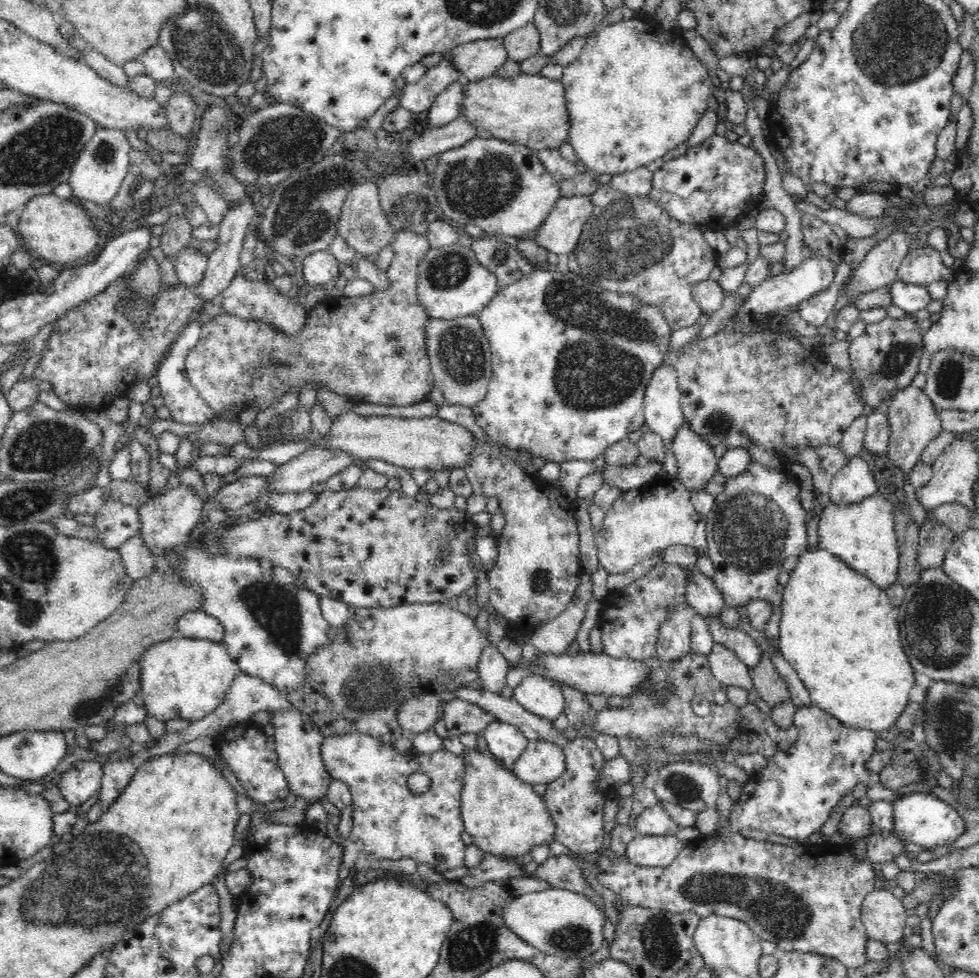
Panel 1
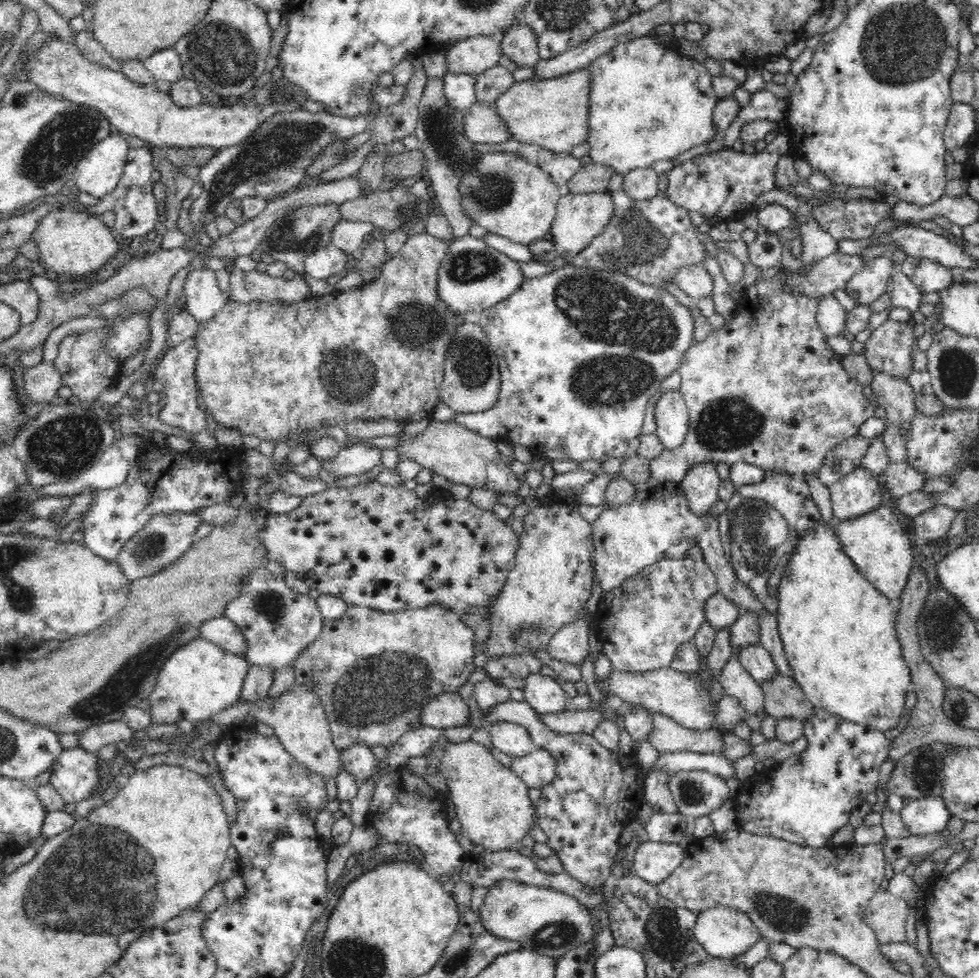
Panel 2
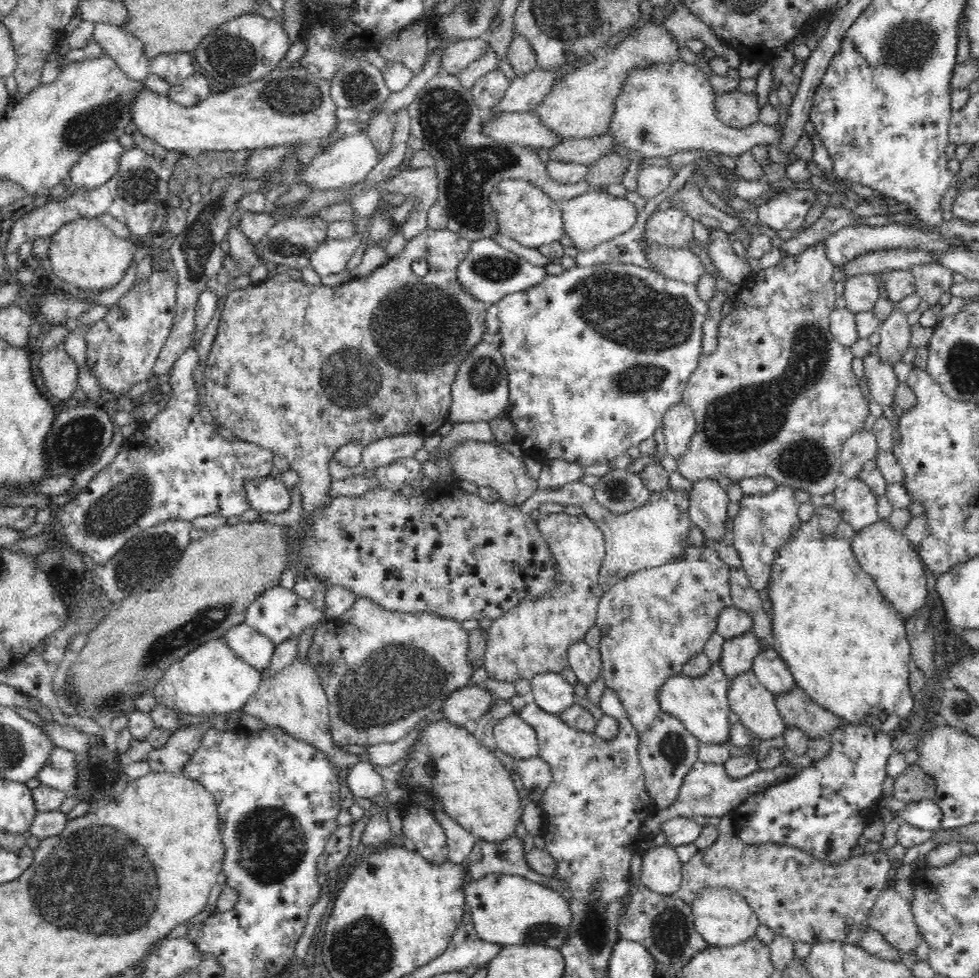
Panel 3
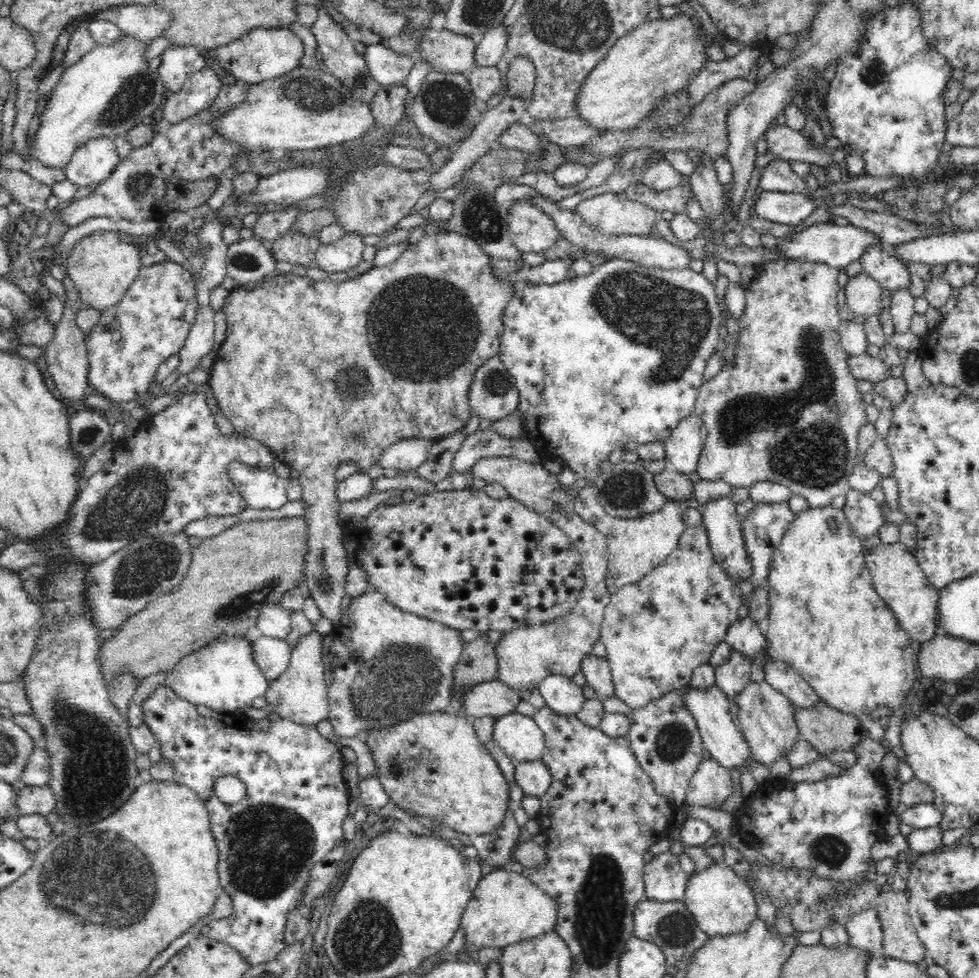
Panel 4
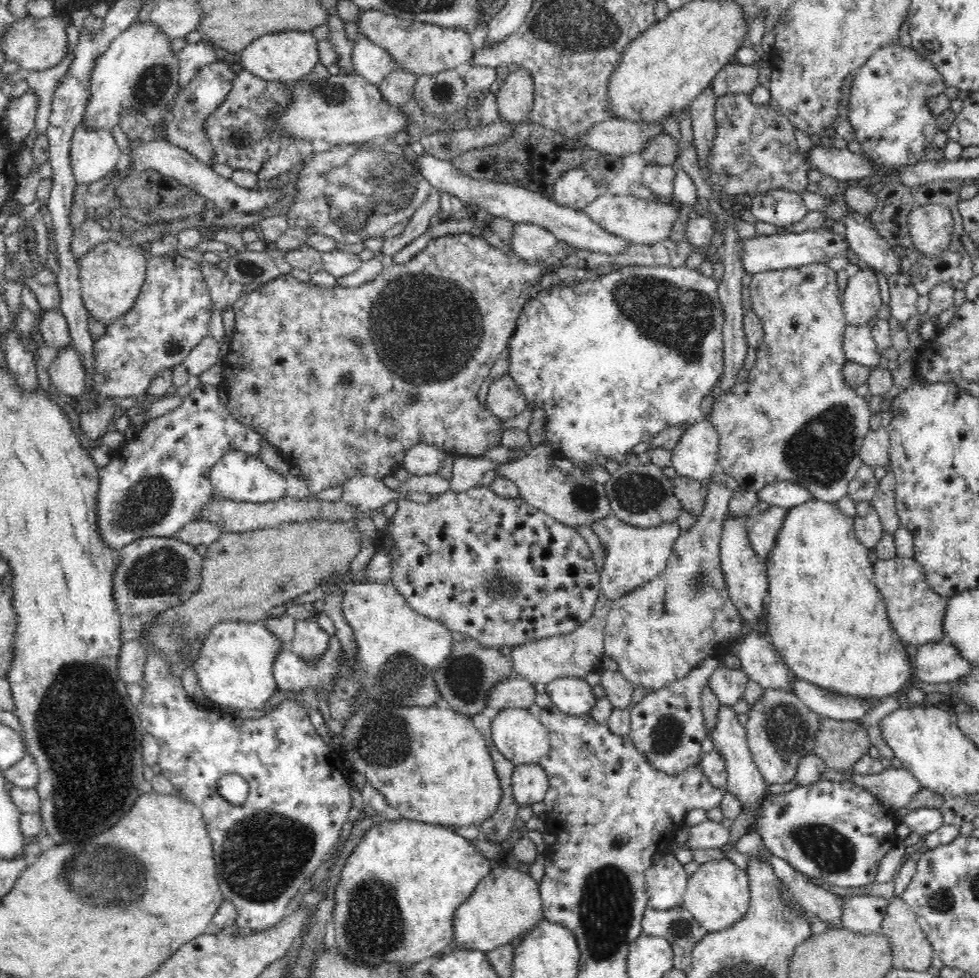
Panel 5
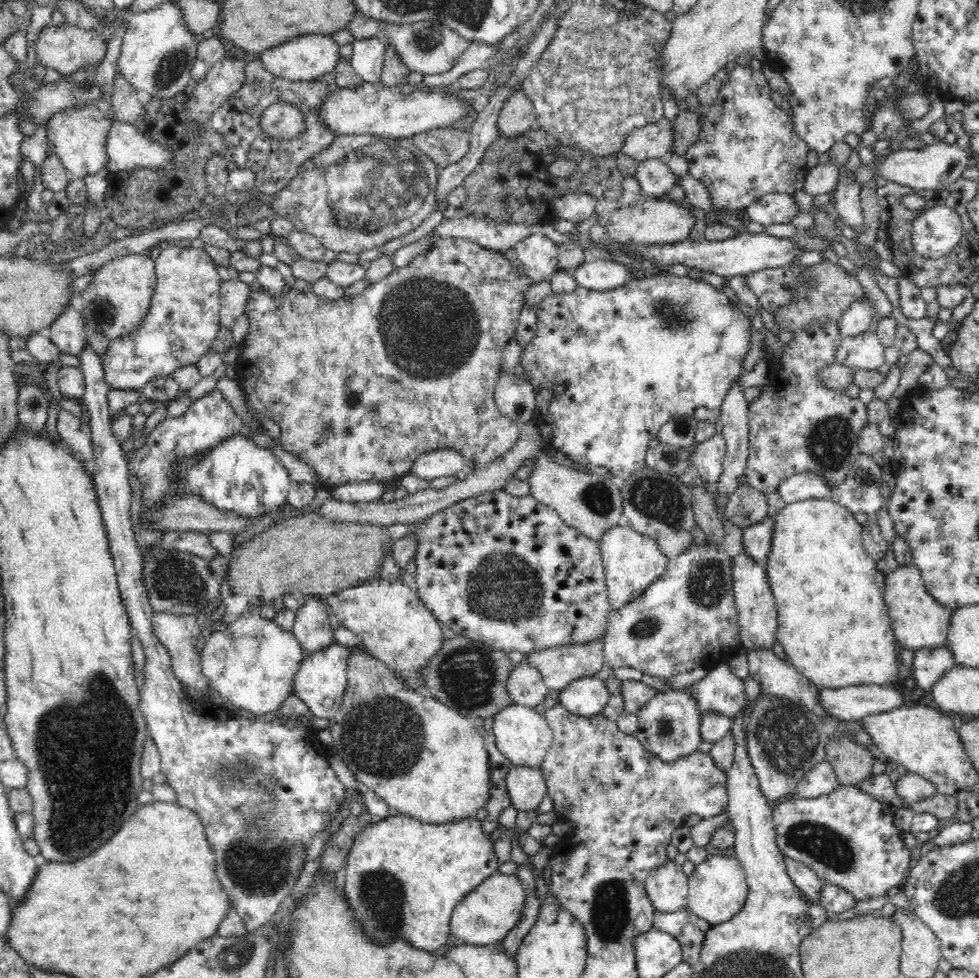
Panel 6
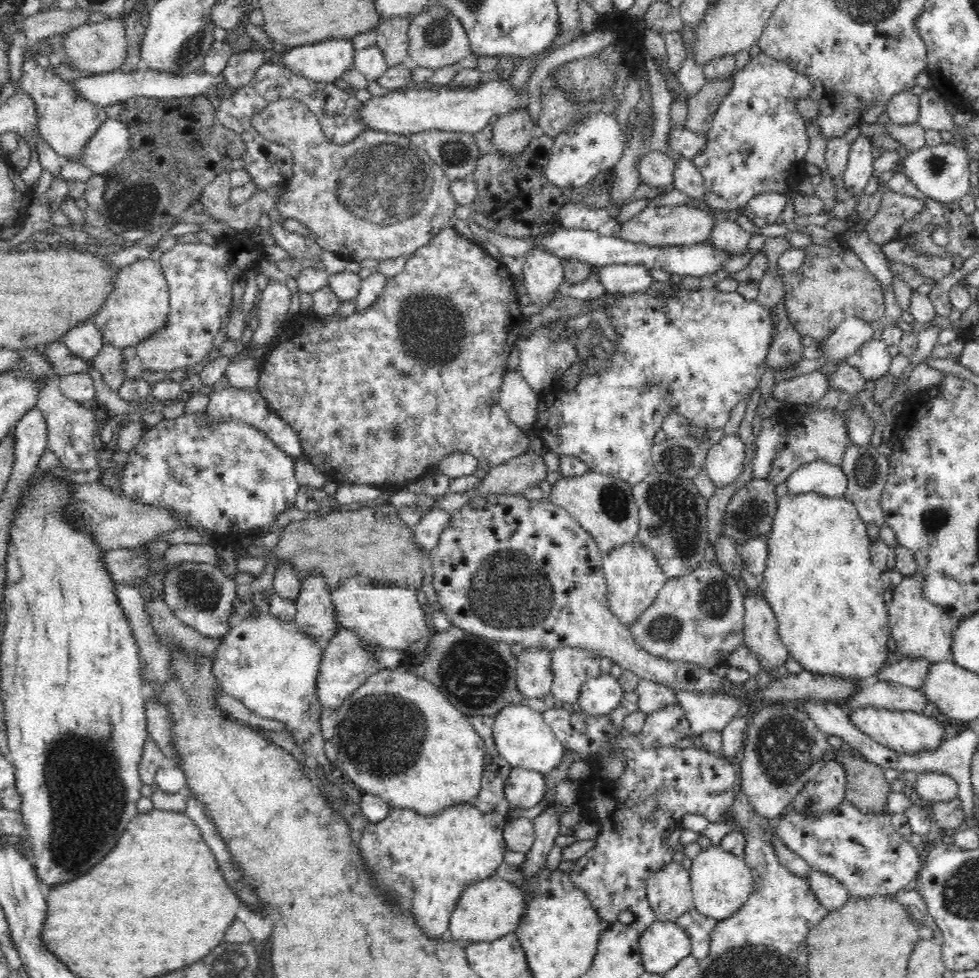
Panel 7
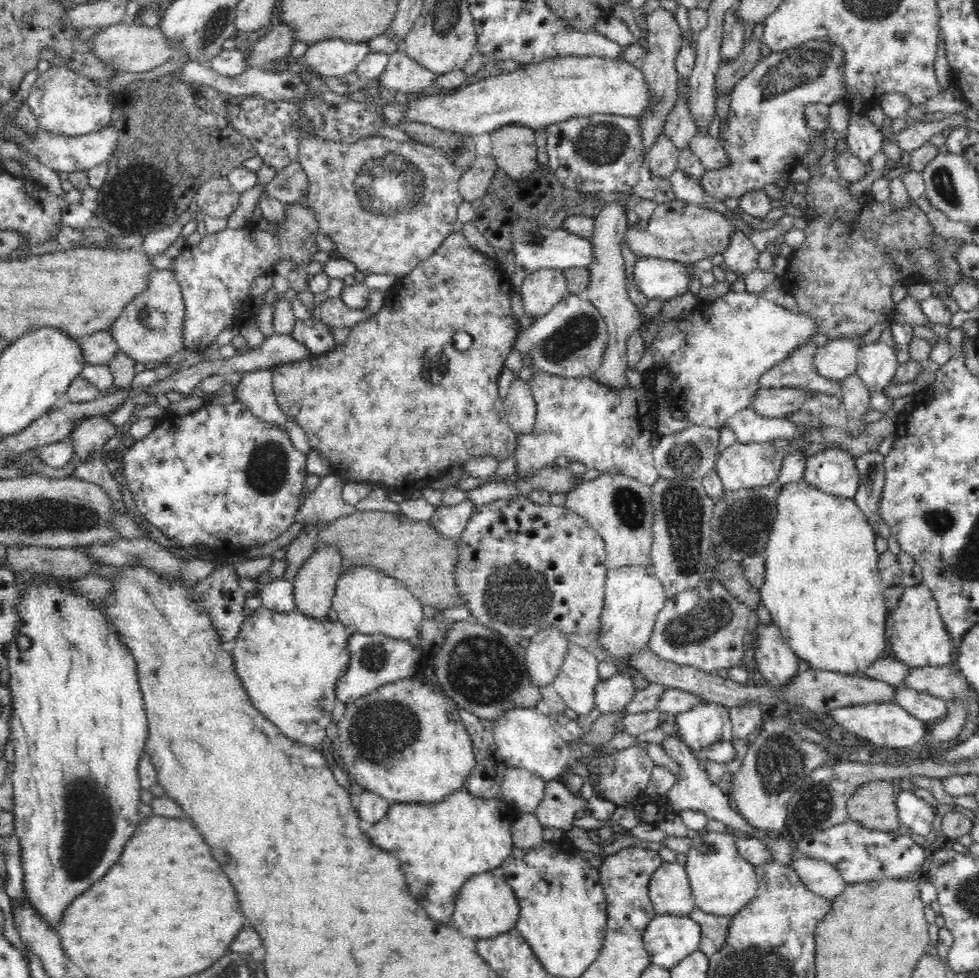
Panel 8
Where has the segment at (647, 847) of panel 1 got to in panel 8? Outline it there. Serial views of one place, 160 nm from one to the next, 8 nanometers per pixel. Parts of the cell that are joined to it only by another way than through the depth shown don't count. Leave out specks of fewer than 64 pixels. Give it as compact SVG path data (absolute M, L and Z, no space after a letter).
M663 862L649 882L650 900L657 915L686 916L695 909L686 868L677 862Z

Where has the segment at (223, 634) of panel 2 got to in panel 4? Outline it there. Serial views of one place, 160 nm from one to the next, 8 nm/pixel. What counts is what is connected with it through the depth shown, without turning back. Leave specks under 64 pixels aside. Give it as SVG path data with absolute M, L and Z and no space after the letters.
M264 635L247 640L251 646L254 663L267 680L280 676L284 670L288 669L293 647L285 640Z

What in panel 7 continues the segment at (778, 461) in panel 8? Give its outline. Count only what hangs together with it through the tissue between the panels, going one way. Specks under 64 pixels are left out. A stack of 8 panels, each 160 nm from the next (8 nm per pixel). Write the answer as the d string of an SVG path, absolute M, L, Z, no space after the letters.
M724 435L706 452L704 469L714 486L726 488L740 476L744 464L744 445L740 436Z

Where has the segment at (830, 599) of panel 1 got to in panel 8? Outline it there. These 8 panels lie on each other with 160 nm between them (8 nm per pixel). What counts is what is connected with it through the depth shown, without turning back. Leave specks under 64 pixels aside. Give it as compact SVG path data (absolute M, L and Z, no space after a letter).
M804 480L794 483L787 483L781 487L777 498L777 515L774 519L770 538L767 540L765 552L765 580L764 585L759 589L761 601L770 611L772 621L778 626L785 644L798 656L798 659L806 661L811 669L833 671L844 674L858 674L866 668L872 667L881 657L884 657L886 647L885 625L888 615L888 607L885 602L885 589L880 572L878 572L878 552L874 545L873 525L869 523L866 515L862 513L854 498L837 497L830 493L822 492L821 489L809 485Z

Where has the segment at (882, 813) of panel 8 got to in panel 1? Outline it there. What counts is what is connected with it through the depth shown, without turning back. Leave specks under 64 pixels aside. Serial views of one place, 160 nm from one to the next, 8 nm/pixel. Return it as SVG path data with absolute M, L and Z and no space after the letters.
M764 653L751 677L759 696L772 707L782 700L789 700L788 687L769 654Z

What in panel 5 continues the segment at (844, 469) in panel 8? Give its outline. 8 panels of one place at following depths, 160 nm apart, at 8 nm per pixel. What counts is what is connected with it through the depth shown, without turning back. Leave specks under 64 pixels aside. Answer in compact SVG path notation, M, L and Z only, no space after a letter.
M778 481L766 484L756 492L759 500L767 502L770 506L791 509L810 500L810 491L795 483L795 481Z

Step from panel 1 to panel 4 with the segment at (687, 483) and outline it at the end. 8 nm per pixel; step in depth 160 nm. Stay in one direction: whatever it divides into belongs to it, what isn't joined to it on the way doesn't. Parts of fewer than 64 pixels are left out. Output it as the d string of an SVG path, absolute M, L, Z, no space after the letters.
M727 495L710 499L706 504L699 507L702 519L702 526L706 527L708 544L714 553L716 560L725 568L725 571L736 581L750 578L752 563L746 554L746 545L742 539L742 527L740 526L739 516L736 513L736 503Z

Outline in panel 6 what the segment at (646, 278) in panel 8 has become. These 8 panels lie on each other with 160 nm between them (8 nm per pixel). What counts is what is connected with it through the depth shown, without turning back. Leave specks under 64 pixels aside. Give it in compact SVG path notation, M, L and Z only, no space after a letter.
M596 260L596 262L582 263L571 272L576 286L594 290L612 290L616 286L624 286L633 276L622 261Z

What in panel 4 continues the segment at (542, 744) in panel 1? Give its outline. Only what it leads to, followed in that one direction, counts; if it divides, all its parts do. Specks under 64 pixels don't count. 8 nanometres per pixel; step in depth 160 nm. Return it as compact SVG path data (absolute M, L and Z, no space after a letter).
M541 759L515 763L515 780L522 788L523 794L539 798L551 787L550 769Z

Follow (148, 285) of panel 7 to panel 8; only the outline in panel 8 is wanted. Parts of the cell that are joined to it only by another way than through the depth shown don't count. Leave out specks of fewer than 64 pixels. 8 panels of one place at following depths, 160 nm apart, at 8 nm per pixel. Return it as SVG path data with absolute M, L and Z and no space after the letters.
M157 269L149 275L149 287L126 304L119 318L108 328L120 351L136 362L160 362L179 352L185 344L185 304L181 285L170 269Z

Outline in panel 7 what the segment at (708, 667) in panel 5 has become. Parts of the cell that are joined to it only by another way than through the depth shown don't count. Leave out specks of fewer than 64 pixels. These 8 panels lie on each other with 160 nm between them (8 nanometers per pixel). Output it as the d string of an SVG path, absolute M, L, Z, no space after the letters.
M668 704L660 710L654 710L647 714L642 731L636 737L644 748L657 749L680 747L678 743L693 734L690 722L686 719L685 710L679 704Z

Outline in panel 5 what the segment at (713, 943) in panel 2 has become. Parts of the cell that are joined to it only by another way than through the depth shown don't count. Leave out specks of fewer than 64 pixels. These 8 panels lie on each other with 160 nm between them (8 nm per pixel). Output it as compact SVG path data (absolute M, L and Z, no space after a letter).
M726 858L706 862L689 876L682 906L709 932L718 932L736 924L747 913L751 892L747 870L740 870Z

